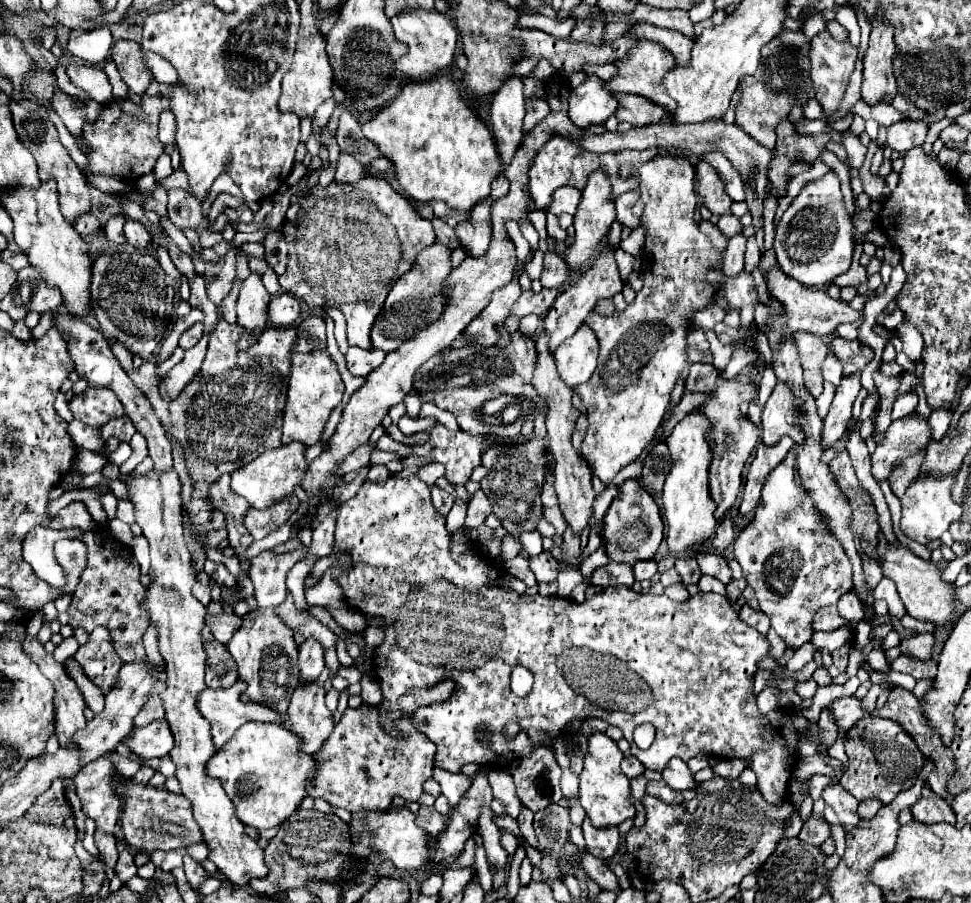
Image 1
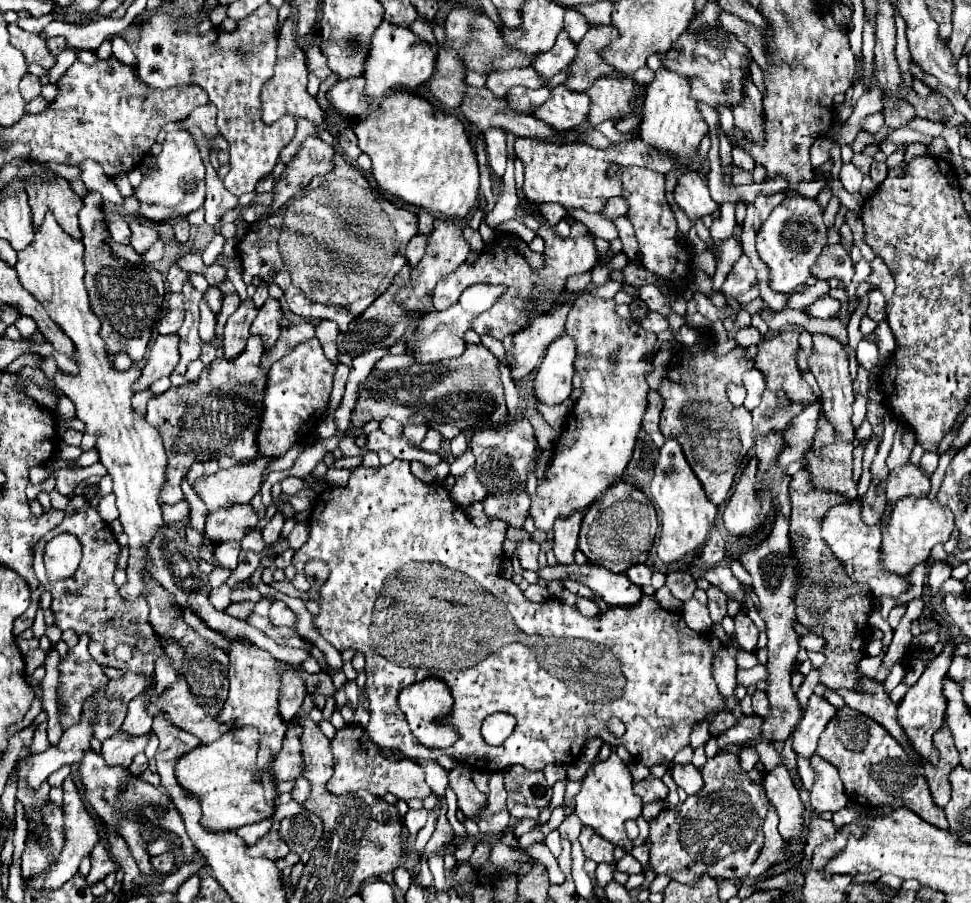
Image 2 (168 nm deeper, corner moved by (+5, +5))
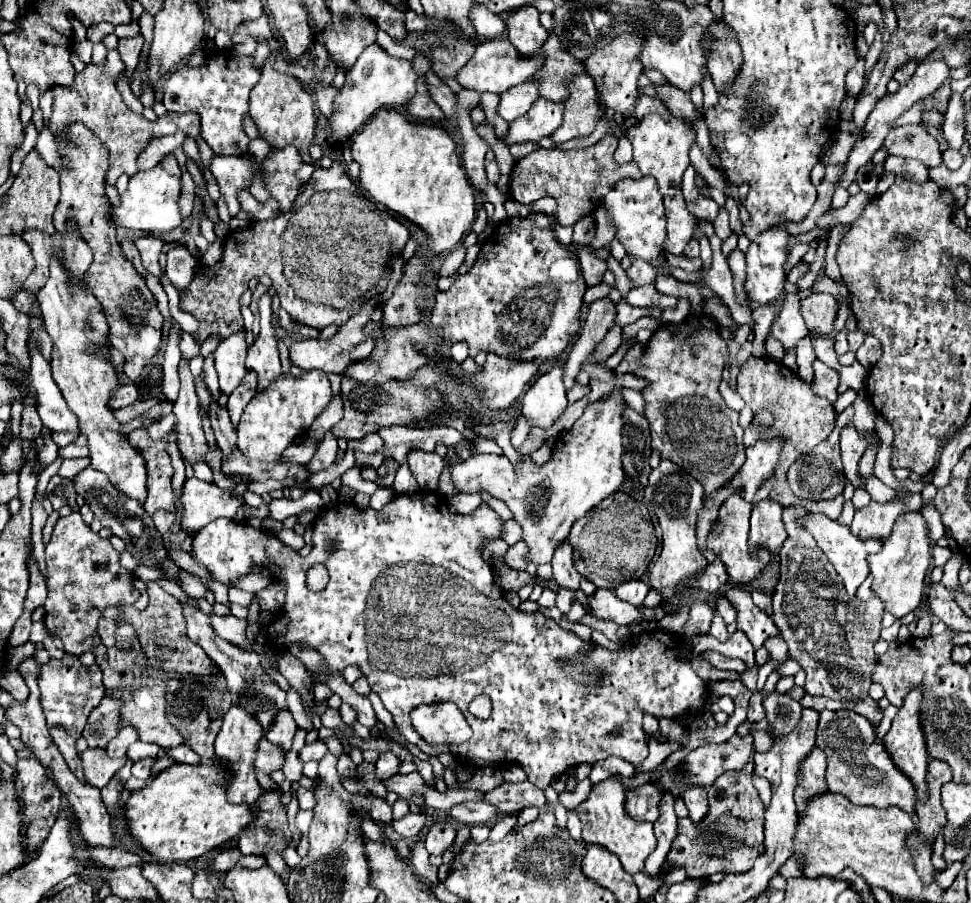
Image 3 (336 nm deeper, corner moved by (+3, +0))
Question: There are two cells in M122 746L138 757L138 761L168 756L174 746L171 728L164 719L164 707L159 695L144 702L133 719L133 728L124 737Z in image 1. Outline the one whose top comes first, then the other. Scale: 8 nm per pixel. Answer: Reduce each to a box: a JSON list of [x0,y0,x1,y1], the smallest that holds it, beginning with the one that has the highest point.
[[133,695,164,727],[122,720,174,761]]

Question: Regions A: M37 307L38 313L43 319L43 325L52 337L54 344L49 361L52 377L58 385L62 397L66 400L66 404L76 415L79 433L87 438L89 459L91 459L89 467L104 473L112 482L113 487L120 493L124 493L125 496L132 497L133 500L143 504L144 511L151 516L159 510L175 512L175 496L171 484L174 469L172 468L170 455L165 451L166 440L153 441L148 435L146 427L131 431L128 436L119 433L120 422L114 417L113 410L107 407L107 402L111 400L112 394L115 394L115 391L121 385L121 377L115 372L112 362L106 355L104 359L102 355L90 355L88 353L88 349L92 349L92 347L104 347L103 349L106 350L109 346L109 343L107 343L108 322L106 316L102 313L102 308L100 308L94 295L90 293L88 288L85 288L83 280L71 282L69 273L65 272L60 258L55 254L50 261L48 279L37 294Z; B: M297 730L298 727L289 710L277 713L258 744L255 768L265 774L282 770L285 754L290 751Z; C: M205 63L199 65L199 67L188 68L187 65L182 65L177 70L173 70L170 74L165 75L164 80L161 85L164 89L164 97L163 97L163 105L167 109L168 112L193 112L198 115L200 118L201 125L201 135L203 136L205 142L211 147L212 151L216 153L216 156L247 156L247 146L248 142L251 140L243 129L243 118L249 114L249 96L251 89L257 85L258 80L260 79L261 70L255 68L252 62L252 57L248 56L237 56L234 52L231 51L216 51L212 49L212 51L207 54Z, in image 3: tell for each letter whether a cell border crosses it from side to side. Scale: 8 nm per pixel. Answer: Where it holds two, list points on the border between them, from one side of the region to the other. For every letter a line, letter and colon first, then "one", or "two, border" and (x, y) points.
A: two, border (127, 436), (126, 439), (142, 455), (146, 468), (146, 496), (143, 503)
B: two, border (264, 735), (274, 744), (284, 754)
C: one

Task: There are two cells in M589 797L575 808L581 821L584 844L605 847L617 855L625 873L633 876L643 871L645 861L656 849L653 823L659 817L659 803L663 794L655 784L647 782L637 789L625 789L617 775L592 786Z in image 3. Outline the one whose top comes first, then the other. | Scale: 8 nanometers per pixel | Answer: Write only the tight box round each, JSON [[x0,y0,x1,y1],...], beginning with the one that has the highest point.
[[575,775,657,876],[624,782,662,824]]

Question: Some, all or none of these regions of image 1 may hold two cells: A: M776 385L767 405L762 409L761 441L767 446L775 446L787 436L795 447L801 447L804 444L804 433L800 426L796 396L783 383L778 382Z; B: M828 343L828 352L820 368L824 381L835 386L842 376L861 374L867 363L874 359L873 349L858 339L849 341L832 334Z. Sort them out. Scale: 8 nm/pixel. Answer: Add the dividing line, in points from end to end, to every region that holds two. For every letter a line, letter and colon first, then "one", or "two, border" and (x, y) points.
A: one
B: two, border (829, 346), (840, 363), (842, 375)

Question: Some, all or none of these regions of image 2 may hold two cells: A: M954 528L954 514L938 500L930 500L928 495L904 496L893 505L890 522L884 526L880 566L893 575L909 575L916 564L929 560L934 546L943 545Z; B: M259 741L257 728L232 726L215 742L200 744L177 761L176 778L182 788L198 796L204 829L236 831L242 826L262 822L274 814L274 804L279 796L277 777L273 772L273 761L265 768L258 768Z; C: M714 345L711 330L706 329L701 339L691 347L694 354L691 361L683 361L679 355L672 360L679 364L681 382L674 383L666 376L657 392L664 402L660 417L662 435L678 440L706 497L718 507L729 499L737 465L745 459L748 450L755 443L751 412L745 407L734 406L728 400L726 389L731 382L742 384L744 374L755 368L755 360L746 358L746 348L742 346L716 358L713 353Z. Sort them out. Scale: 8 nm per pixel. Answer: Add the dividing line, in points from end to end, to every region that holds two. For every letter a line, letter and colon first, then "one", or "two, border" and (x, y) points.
A: one
B: one
C: one

